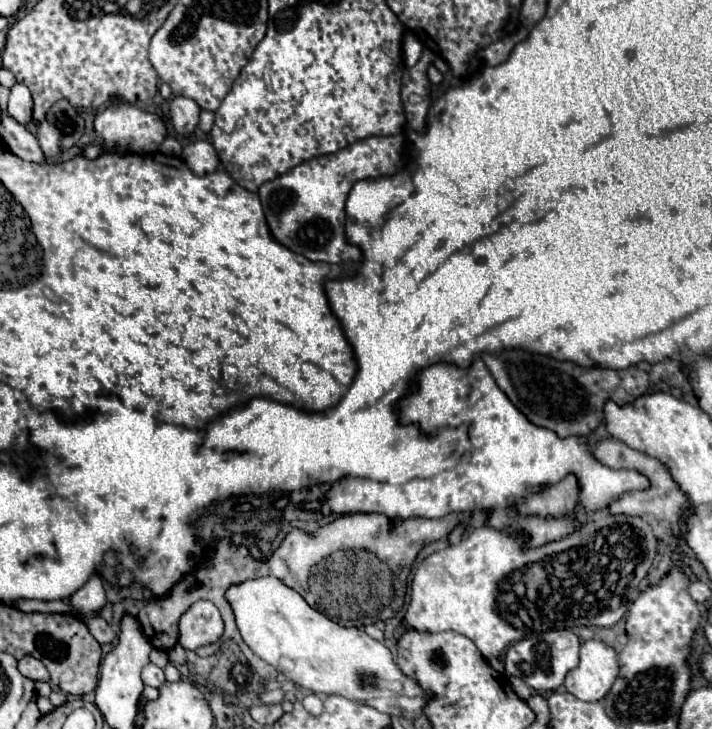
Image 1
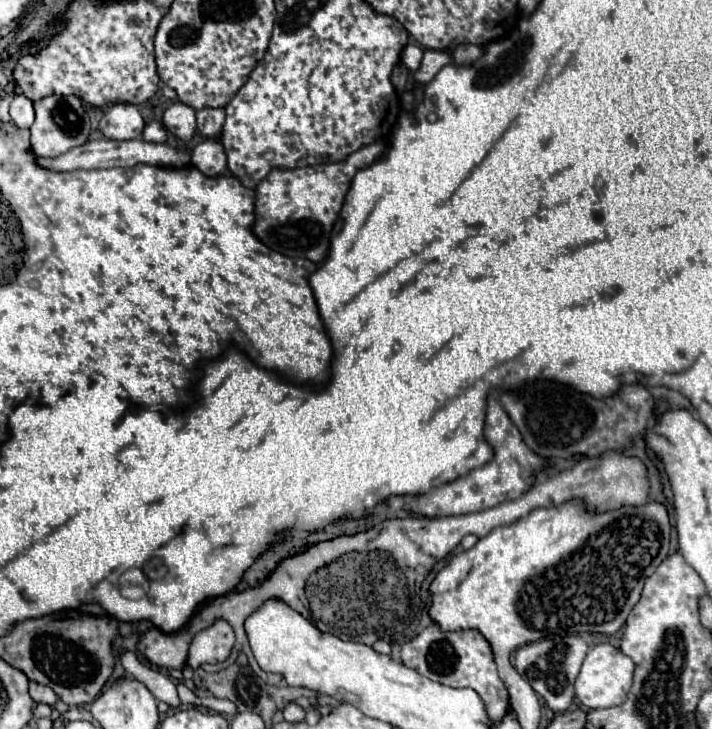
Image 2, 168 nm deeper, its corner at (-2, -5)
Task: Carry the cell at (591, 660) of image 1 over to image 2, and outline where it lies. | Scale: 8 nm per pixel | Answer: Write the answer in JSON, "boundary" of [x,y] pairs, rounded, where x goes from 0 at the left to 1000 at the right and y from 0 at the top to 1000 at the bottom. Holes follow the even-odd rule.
{"boundary":[[[840,883],[826,892],[817,919],[809,930],[806,947],[815,966],[826,971],[857,971],[868,968],[879,960],[879,949],[888,941],[888,925],[890,925],[890,908],[876,900],[871,892],[865,892],[860,883]]]}

